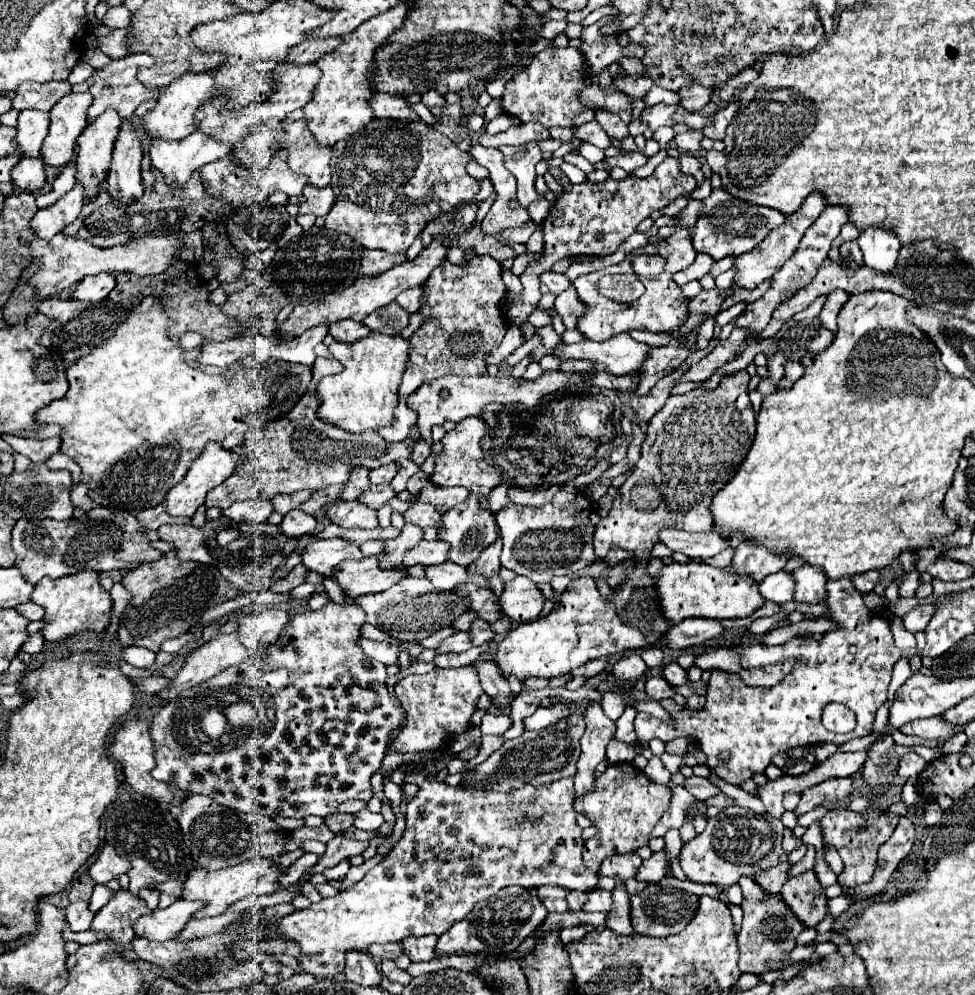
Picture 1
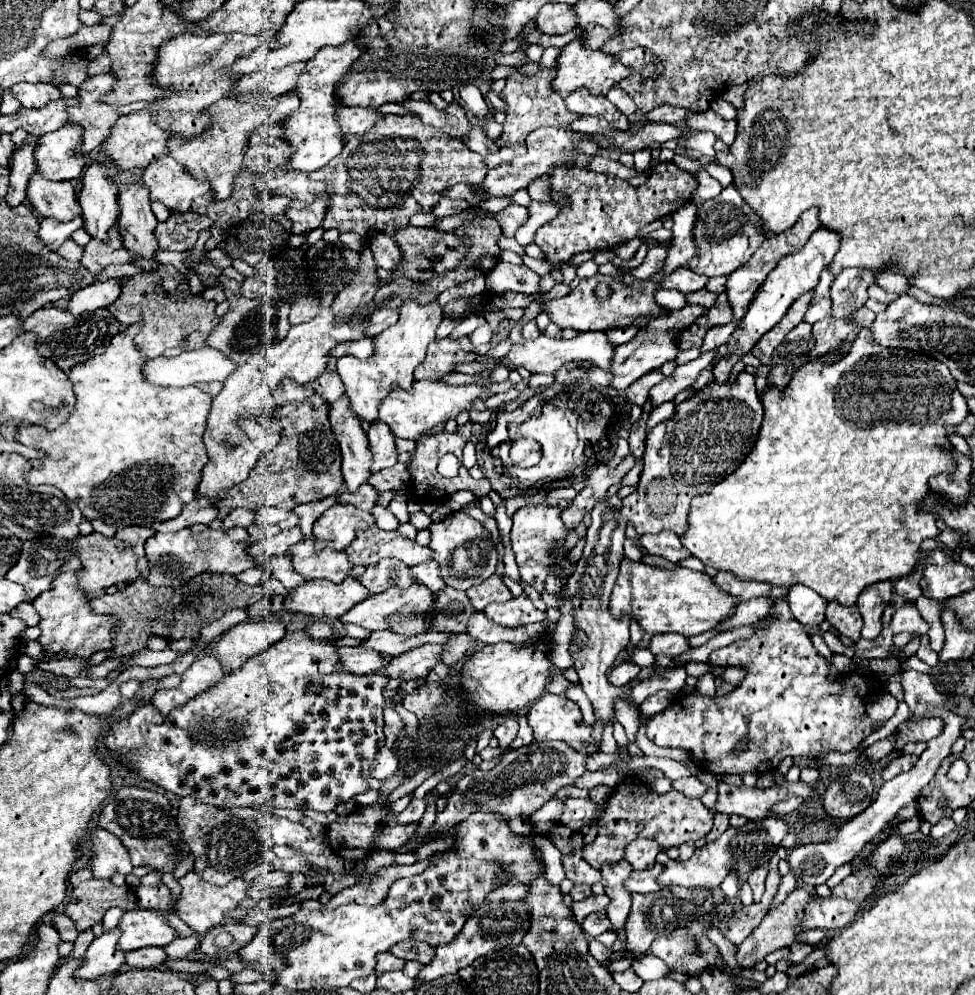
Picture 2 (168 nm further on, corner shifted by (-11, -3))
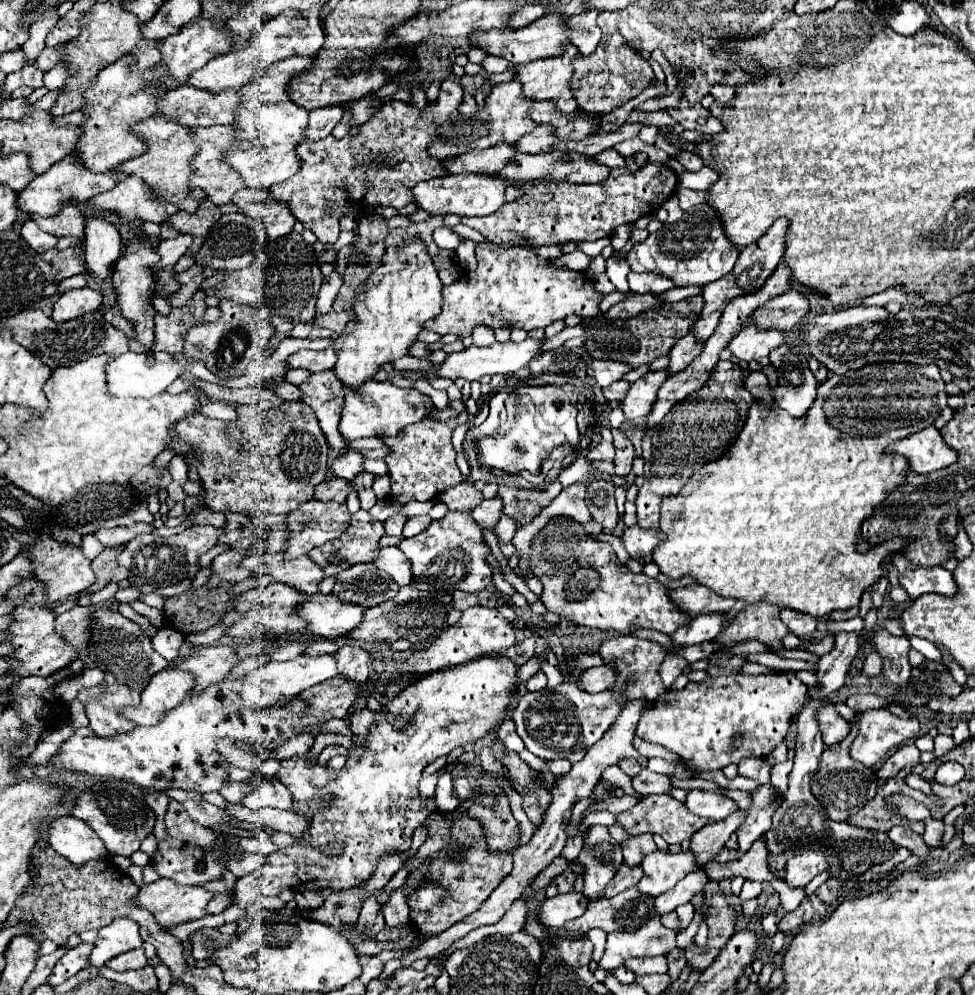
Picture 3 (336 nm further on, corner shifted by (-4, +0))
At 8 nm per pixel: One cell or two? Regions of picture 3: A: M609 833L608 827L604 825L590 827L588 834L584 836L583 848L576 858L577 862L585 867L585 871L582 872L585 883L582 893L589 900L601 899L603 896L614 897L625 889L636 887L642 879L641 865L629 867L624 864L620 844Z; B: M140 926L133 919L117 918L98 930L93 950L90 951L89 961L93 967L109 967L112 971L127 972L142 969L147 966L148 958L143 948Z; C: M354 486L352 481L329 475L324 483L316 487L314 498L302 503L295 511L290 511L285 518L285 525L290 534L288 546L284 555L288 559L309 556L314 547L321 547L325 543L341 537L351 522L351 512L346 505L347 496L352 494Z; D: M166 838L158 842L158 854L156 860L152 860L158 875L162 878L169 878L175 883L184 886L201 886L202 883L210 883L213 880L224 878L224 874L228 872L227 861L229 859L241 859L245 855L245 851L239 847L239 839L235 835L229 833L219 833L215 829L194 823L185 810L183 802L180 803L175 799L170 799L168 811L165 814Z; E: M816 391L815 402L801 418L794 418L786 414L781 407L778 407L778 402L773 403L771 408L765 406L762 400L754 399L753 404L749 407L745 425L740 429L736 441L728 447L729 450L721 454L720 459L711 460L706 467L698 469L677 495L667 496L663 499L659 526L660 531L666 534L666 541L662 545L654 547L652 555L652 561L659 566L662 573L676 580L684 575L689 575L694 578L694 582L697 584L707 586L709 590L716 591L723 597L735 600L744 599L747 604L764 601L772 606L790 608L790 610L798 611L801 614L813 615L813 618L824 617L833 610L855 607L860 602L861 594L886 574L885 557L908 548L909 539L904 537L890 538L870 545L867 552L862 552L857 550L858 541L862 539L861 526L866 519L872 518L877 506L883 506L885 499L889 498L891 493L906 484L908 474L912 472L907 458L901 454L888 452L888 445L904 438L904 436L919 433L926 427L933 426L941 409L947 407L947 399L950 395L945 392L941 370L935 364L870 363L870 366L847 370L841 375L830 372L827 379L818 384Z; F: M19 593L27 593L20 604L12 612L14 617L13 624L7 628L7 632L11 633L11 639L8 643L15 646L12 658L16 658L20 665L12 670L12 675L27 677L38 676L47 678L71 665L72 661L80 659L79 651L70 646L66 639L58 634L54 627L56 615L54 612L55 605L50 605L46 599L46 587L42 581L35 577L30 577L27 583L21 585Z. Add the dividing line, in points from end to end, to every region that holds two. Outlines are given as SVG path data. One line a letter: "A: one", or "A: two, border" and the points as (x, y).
A: two, border (624, 864), (608, 881), (602, 893), (604, 895)
B: two, border (142, 946), (113, 956), (105, 965)
C: two, border (314, 498), (330, 500), (345, 504)
D: one
E: one
F: one

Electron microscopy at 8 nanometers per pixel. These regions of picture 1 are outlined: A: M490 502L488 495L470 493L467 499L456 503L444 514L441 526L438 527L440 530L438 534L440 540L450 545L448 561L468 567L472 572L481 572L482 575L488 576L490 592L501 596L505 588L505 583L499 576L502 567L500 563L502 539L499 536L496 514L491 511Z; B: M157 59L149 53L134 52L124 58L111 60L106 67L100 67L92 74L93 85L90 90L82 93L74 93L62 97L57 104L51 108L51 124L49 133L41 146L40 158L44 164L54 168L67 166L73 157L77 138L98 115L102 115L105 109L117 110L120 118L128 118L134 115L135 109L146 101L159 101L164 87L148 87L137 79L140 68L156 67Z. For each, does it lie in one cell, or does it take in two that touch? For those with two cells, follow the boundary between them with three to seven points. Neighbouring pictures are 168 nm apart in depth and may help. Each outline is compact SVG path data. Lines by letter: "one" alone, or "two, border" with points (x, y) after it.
A: two, border (499, 538), (491, 542), (467, 566)
B: two, border (90, 90), (92, 103), (87, 109), (88, 121)

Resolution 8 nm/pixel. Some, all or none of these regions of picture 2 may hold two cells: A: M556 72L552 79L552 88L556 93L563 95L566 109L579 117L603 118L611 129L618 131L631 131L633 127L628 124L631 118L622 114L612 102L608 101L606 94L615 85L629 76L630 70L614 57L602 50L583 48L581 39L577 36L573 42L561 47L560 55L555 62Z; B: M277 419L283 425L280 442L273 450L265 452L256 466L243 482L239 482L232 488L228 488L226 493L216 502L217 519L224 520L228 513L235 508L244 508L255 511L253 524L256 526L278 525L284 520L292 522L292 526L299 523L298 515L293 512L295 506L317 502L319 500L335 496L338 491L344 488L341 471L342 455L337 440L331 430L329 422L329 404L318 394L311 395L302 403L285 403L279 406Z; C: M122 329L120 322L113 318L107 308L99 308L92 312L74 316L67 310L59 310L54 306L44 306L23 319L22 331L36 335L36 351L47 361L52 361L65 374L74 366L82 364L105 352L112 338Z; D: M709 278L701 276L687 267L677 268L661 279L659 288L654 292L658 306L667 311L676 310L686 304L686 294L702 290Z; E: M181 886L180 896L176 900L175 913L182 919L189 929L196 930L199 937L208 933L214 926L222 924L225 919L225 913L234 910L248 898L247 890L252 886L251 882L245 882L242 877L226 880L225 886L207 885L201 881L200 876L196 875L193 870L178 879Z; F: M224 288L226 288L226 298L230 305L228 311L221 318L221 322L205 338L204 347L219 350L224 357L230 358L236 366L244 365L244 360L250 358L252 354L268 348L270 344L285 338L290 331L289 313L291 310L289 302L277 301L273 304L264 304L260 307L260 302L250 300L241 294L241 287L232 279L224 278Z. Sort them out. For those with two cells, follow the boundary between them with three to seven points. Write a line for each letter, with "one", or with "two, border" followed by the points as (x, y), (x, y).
A: two, border (605, 95), (594, 95), (583, 87), (579, 87), (569, 91), (564, 96)
B: two, border (292, 510), (275, 506), (262, 506), (255, 511)
C: one
D: two, border (659, 288), (671, 288), (686, 293)
E: one
F: one

